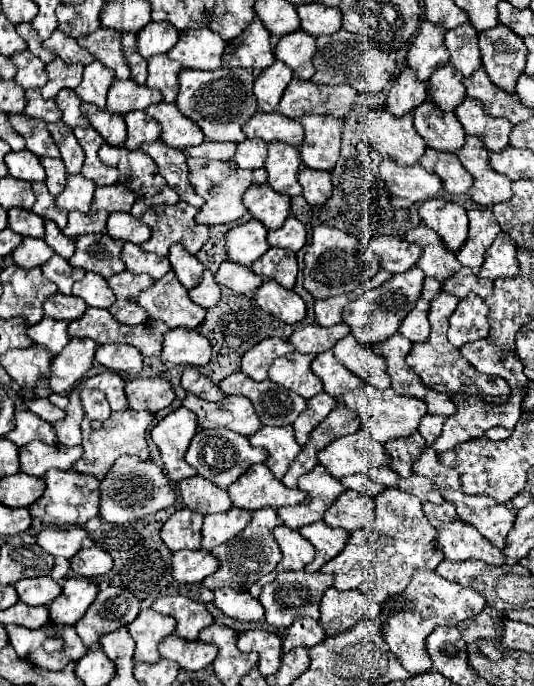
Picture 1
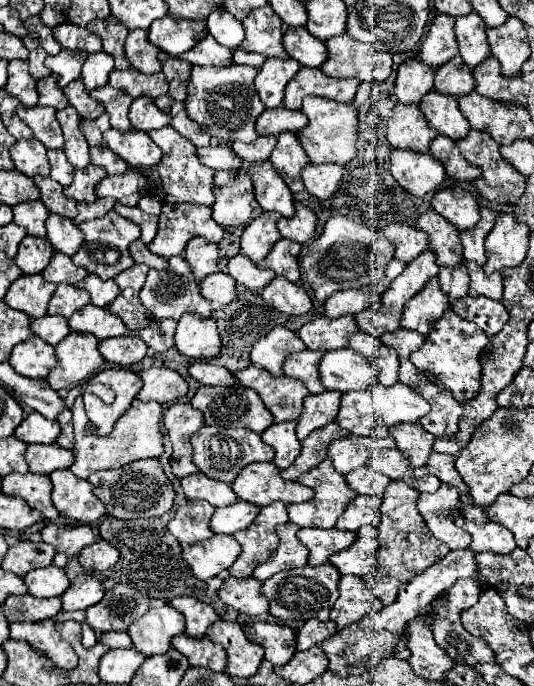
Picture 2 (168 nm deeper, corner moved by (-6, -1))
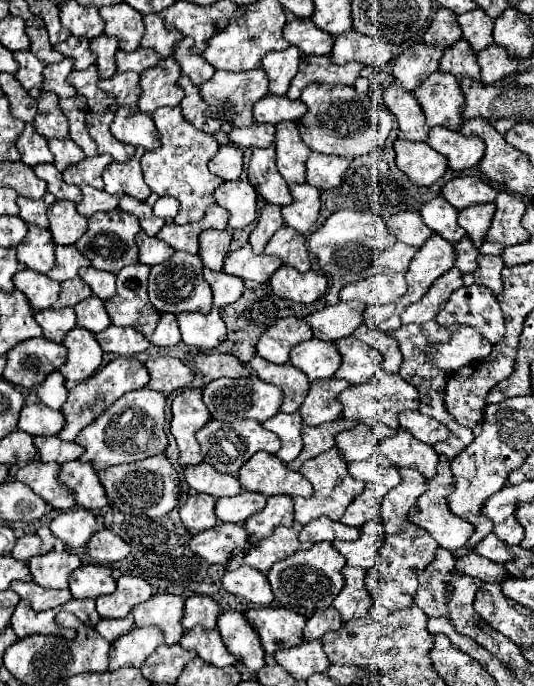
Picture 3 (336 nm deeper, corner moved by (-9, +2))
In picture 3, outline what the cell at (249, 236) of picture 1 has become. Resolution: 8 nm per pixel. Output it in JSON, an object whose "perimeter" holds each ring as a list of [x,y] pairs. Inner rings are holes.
{"perimeter":[[[265,205],[259,211],[259,223],[249,235],[249,243],[255,249],[255,253],[263,253],[267,241],[273,237],[277,229],[283,227],[283,217],[281,217],[281,207],[279,205]]]}

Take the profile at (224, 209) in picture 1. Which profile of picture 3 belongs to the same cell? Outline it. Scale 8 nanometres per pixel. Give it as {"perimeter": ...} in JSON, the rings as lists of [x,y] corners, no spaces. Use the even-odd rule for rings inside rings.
{"perimeter":[[[237,179],[237,181],[225,181],[215,189],[215,201],[217,205],[225,207],[231,217],[229,217],[229,227],[231,229],[243,229],[251,225],[257,217],[257,193],[249,185],[249,181]]]}

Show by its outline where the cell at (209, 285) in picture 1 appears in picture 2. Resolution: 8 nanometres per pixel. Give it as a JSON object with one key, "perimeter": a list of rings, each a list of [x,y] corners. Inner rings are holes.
{"perimeter":[[[214,272],[200,282],[200,294],[210,302],[228,304],[236,296],[236,286],[228,274]]]}

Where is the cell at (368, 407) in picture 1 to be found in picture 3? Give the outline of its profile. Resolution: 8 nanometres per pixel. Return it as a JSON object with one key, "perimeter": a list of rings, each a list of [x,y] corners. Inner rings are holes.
{"perimeter":[[[379,369],[367,383],[351,385],[343,393],[339,393],[337,399],[343,405],[343,417],[345,419],[353,419],[353,421],[367,423],[367,425],[375,423],[375,421],[381,421],[381,423],[385,423],[391,429],[399,427],[399,419],[397,417],[399,417],[401,411],[405,411],[405,409],[415,411],[419,407],[417,389],[411,383],[403,381],[403,377],[399,377],[397,373],[387,373],[383,369]]]}

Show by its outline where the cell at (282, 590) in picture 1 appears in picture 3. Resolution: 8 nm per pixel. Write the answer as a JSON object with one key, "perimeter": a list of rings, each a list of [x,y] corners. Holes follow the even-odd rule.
{"perimeter":[[[329,541],[315,543],[307,551],[297,551],[281,561],[277,561],[269,571],[269,583],[275,593],[275,601],[283,607],[291,607],[295,611],[315,611],[325,609],[333,603],[333,599],[343,589],[343,575],[341,569],[345,565],[345,557],[337,553],[337,549]]]}

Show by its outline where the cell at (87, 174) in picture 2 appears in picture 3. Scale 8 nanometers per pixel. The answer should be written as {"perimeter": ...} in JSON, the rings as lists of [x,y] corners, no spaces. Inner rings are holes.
{"perimeter":[[[95,155],[95,157],[85,157],[83,161],[75,163],[75,165],[69,165],[65,171],[63,171],[63,179],[67,183],[75,183],[75,185],[81,185],[81,183],[89,183],[93,185],[95,189],[103,189],[103,179],[101,179],[101,173],[107,169],[107,165],[113,161],[111,155]]]}

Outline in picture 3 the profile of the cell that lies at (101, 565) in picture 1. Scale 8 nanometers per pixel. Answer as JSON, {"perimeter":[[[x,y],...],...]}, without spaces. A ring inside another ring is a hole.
{"perimeter":[[[107,529],[97,531],[87,543],[87,553],[95,563],[101,563],[101,565],[121,561],[129,555],[129,551],[131,547],[123,539],[119,539],[113,531],[107,531]]]}

